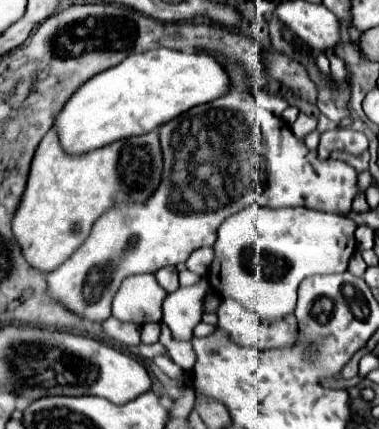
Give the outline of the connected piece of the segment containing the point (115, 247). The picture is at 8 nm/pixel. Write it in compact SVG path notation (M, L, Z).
M229 91L221 99L181 113L173 121L159 127L159 137L163 149L163 175L157 191L143 203L113 205L105 211L75 255L47 275L51 297L57 297L57 301L63 301L67 309L89 321L105 321L111 317L111 299L125 277L155 273L161 267L185 263L195 249L211 247L215 243L217 229L227 217L249 207L251 203L261 203L267 207L301 205L347 215L353 199L359 195L357 171L351 165L331 157L321 161L317 151L307 149L307 145L291 133L285 121L281 135L281 119L263 111L249 91Z

